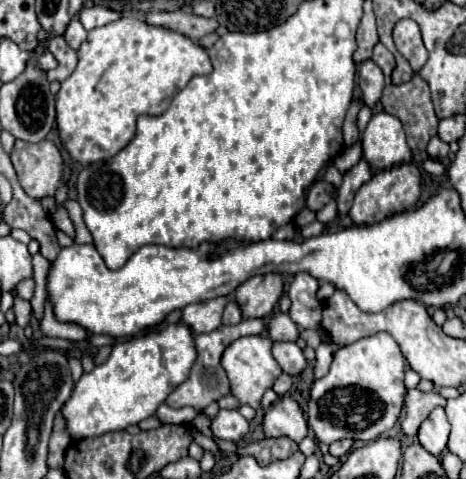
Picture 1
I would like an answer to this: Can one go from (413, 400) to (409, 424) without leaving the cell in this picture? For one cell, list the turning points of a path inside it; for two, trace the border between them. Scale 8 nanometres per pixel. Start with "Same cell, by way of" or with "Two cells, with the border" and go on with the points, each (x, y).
Same cell, by way of (415, 413)

